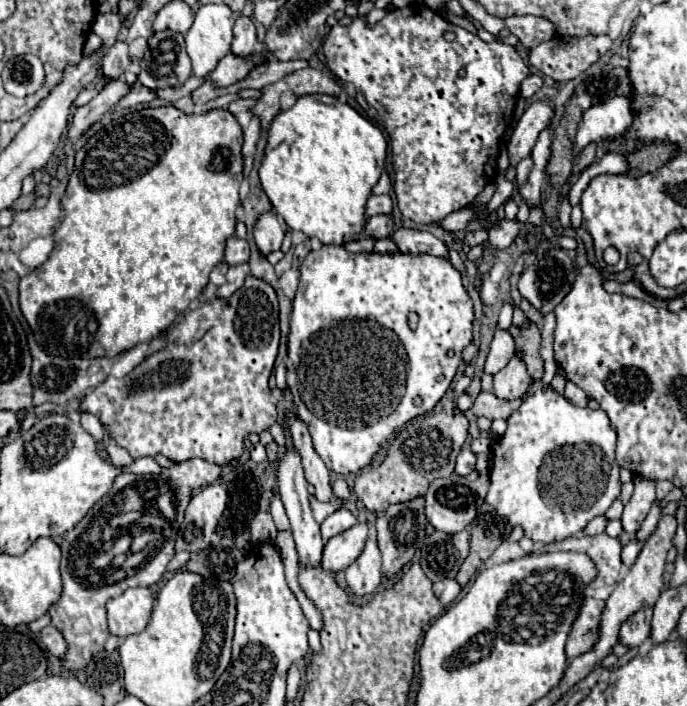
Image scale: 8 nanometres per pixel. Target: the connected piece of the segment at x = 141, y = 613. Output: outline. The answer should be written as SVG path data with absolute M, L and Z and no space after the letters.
M129 588L121 596L107 602L109 632L125 638L143 632L151 620L155 598L149 588Z

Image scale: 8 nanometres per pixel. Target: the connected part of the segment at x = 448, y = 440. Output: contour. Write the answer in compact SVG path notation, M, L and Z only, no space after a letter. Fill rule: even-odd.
M427 414L425 422L421 418L409 422L409 440L407 430L401 430L389 444L387 456L381 466L361 470L355 478L355 494L371 512L385 512L389 504L409 502L413 498L425 496L429 484L435 478L447 478L455 470L457 454L467 440L467 418L464 414Z

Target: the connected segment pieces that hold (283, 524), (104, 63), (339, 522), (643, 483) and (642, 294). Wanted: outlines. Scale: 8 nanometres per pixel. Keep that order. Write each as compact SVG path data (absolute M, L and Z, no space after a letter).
M276 485L276 493L271 501L271 516L273 516L273 522L276 525L278 531L285 531L290 528L289 520L287 520L287 512L283 508L283 502L280 499L278 488Z
M117 42L115 46L109 48L107 56L101 60L101 70L109 80L117 80L127 70L129 62L131 62L131 56L127 50L127 44Z
M339 508L329 518L323 520L323 524L321 524L321 536L323 536L323 540L329 540L329 538L345 532L353 524L357 524L357 518L347 508Z
M633 480L635 484L635 492L631 496L631 500L625 504L621 522L623 522L623 530L627 532L637 532L639 526L643 524L645 516L649 514L653 502L655 502L655 480Z
M619 286L619 292L627 294L627 296L631 296L631 298L641 298L641 300L653 304L653 306L667 306L667 304L669 304L667 300L657 300L657 298L649 296L641 286Z

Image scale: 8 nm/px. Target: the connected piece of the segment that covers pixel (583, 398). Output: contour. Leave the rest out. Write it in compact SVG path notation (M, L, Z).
M567 382L567 388L565 388L565 394L563 394L573 406L579 406L579 408L585 408L589 404L589 396L579 388L575 386L573 382Z

